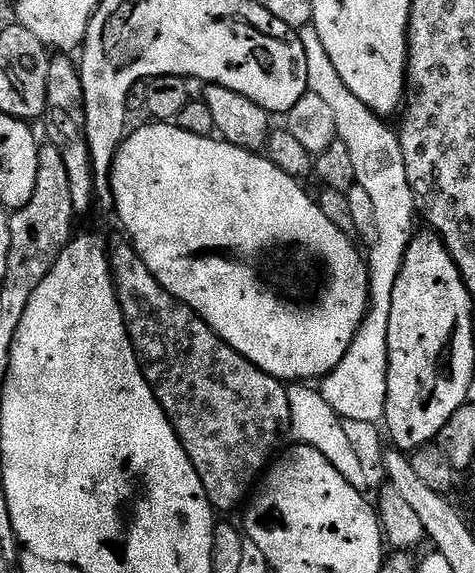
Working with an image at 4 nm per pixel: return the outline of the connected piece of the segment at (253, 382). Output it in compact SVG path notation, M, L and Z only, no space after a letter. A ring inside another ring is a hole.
M122 242L116 247L112 246L109 251L111 276L125 329L137 353L145 381L149 381L161 409L165 409L185 453L189 453L189 461L193 461L193 469L197 469L197 477L201 477L201 485L205 485L211 506L219 513L231 511L248 498L261 472L272 462L276 454L275 446L282 441L283 435L285 439L290 432L287 387L284 380L274 379L269 373L257 369L253 361L241 357L237 349L221 341L221 337L209 329L201 316L193 313L189 305L177 301L177 297L169 294L157 277L149 273L145 261L141 261L130 242Z

